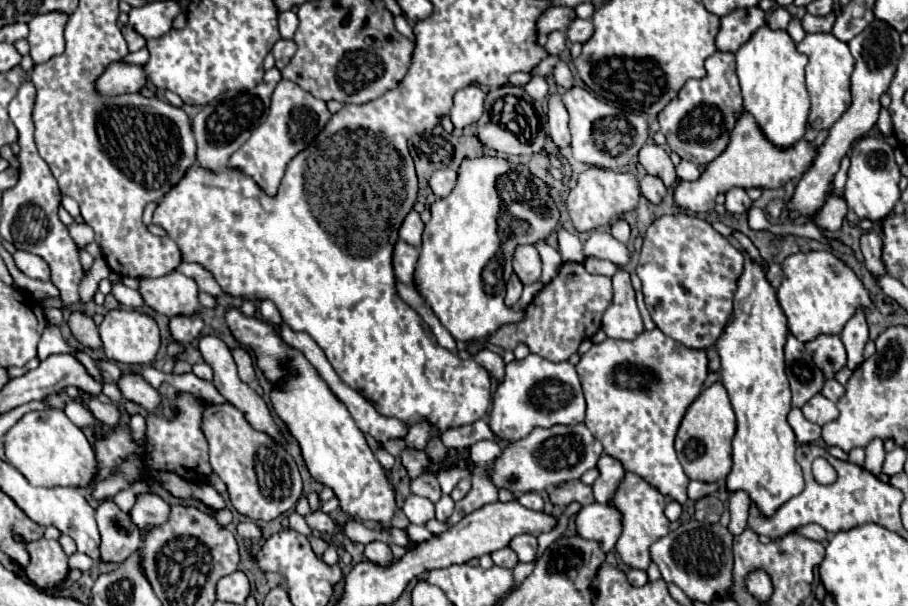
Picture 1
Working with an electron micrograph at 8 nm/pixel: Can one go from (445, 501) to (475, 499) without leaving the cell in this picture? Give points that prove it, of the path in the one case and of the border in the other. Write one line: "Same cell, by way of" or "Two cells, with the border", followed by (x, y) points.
Two cells, with the border (435, 519), (439, 520), (440, 522), (445, 522), (446, 520), (448, 520), (448, 518), (453, 514), (455, 508), (455, 501)

